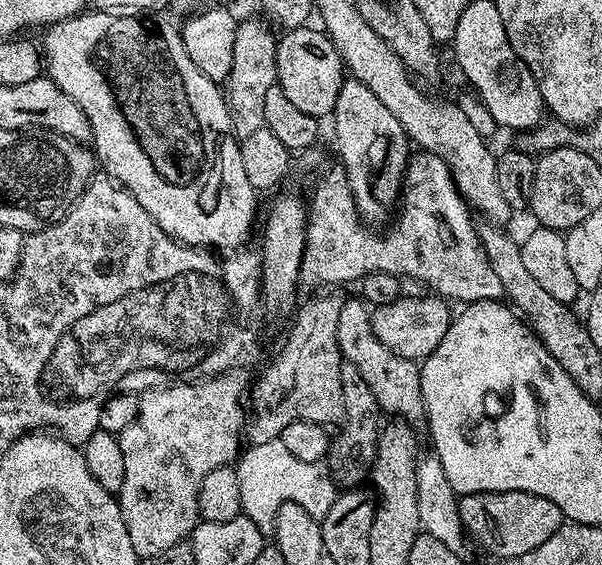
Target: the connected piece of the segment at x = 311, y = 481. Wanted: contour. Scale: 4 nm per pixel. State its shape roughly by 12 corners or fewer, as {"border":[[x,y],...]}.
{"border":[[282,440],[237,462],[243,514],[274,531],[283,502],[321,520],[337,487]]}

